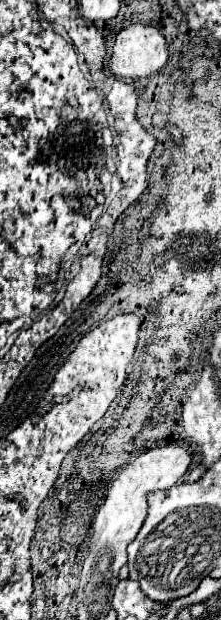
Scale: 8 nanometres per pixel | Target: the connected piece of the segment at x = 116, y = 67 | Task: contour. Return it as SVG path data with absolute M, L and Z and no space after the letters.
M132 24L114 42L110 72L120 78L140 78L158 72L168 62L168 44L154 26Z

